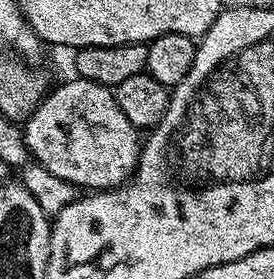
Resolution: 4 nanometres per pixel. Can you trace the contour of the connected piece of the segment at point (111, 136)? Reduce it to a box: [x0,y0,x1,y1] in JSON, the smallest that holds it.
[24,78,139,190]

